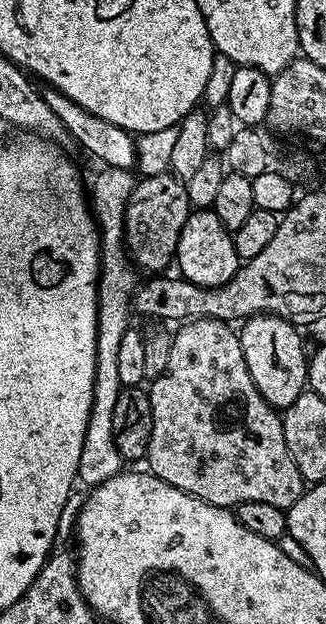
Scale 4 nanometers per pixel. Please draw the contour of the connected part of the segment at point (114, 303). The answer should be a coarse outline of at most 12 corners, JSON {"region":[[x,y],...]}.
{"region":[[102,167],[89,190],[100,234],[95,386],[77,480],[115,478],[115,361],[138,271],[125,238],[137,183]]}

